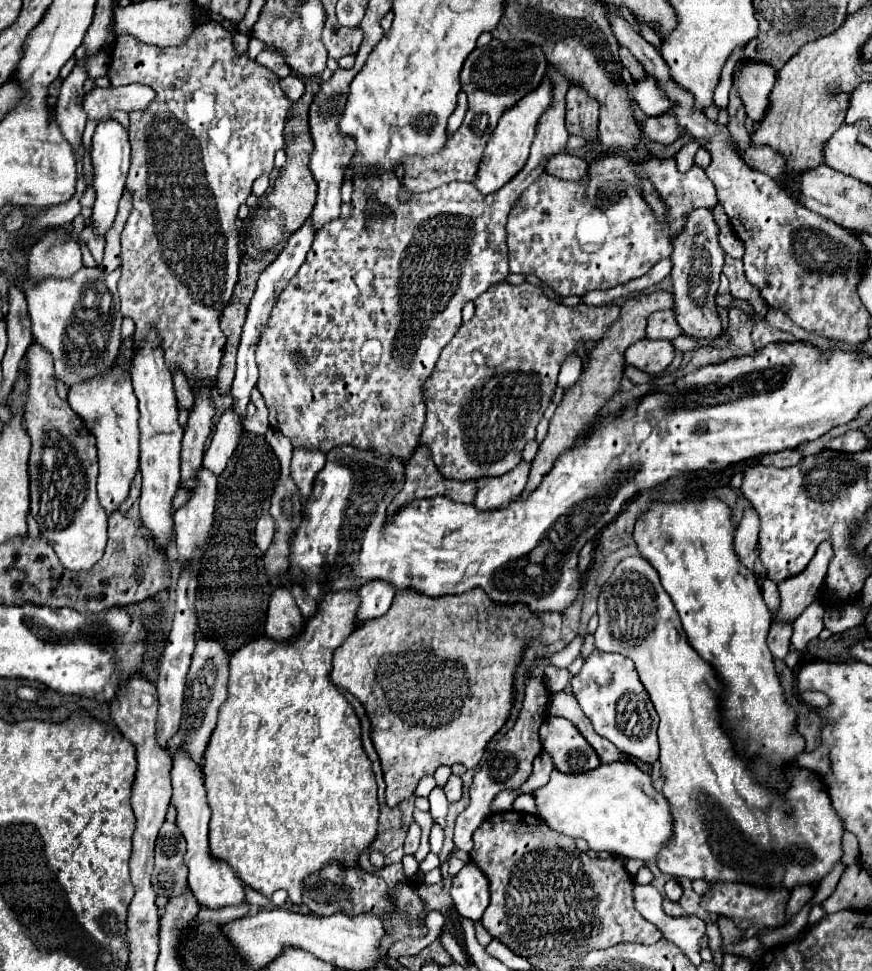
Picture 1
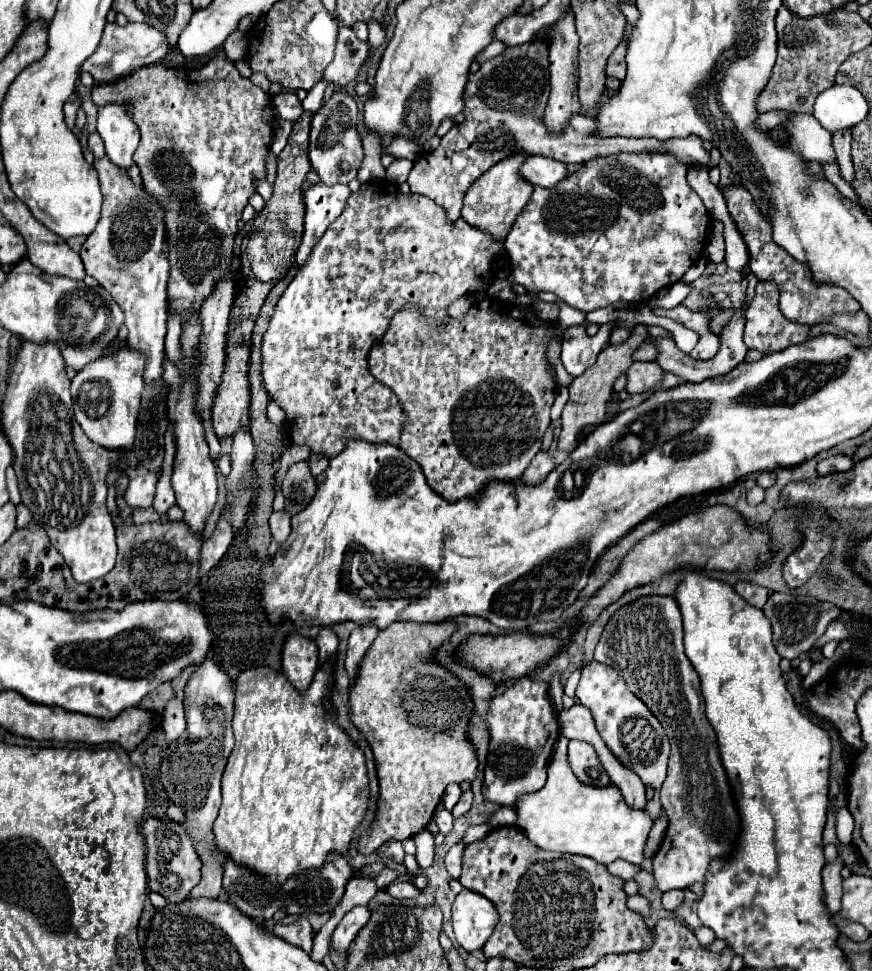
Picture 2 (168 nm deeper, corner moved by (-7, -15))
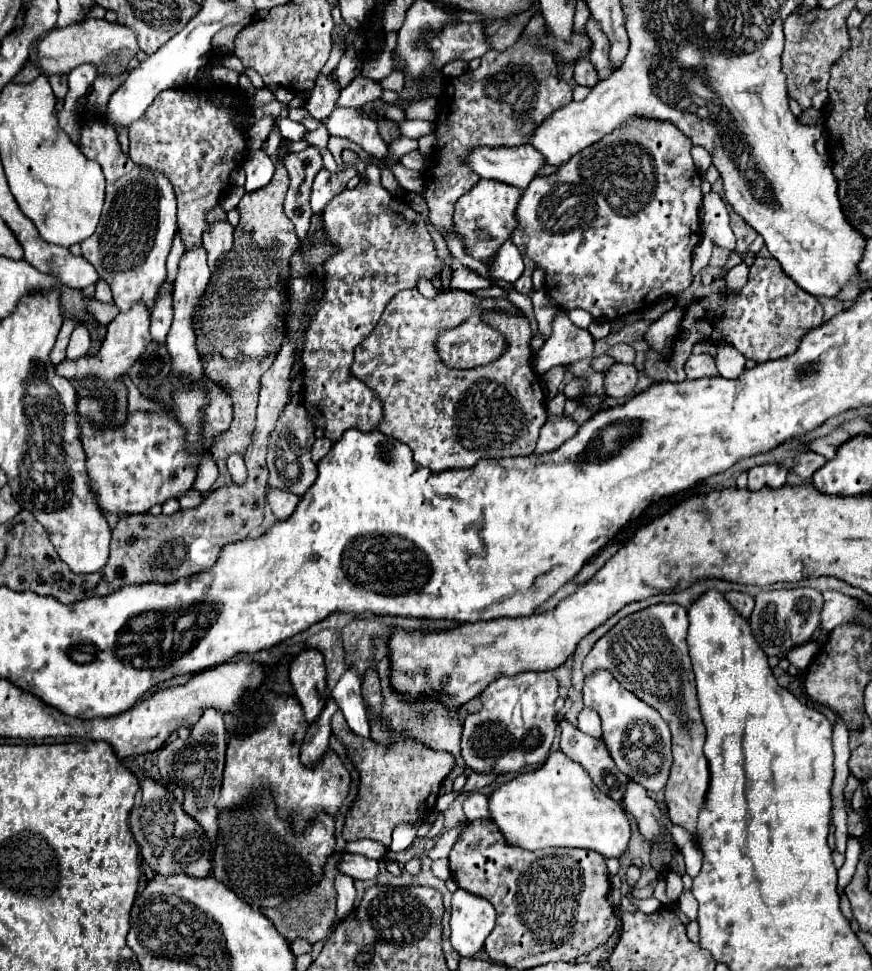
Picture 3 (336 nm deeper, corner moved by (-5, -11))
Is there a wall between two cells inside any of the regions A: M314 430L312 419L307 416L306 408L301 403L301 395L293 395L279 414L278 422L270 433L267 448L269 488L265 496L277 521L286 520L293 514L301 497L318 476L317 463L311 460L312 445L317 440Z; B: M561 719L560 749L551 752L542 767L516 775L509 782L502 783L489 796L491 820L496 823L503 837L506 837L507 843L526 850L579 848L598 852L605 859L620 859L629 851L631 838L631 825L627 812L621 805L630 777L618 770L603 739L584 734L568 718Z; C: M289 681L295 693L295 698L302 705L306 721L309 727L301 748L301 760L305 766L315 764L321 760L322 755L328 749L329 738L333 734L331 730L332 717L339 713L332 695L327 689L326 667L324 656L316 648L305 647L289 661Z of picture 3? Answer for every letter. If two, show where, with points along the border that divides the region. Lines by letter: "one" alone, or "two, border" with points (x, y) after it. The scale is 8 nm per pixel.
A: two, border (269, 487), (286, 489), (300, 497)
B: two, border (559, 750), (561, 749), (573, 759), (588, 774), (591, 781), (597, 787), (620, 803)
C: two, border (328, 692), (320, 713), (313, 722), (309, 723)

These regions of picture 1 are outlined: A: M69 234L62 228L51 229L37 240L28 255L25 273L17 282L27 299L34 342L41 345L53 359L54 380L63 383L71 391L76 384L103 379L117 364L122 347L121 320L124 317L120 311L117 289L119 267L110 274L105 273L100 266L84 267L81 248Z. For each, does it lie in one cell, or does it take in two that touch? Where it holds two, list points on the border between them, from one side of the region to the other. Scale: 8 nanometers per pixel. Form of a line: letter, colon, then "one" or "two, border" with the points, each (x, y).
A: two, border (83, 266), (69, 278), (47, 277), (37, 283), (30, 281), (24, 273)

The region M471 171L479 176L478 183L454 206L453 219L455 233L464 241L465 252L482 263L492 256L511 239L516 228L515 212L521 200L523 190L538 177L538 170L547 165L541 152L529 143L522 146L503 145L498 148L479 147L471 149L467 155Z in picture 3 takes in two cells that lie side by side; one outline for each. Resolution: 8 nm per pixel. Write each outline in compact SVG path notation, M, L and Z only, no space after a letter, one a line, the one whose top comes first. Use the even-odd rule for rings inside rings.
M529 143L522 146L503 145L498 148L479 147L471 149L467 155L471 171L479 178L498 180L524 190L538 170L547 165L541 152Z
M479 178L469 192L457 200L453 219L455 233L464 241L465 252L482 263L487 263L492 256L511 239L516 228L515 212L521 200L523 190L518 187L498 182L498 180Z

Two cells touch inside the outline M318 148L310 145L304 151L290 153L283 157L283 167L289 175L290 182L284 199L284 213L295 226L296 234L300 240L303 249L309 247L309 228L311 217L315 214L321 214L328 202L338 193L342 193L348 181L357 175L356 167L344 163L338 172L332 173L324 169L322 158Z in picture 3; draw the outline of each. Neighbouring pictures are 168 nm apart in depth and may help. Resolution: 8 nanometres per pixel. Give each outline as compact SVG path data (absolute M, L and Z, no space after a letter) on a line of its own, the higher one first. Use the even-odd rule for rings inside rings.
M310 145L304 151L283 157L283 167L290 182L284 199L284 213L295 226L303 249L309 247L309 228L313 210L310 205L311 189L323 162L318 148Z
M344 163L338 172L327 169L318 171L311 189L310 205L313 215L321 214L328 202L338 193L342 193L348 181L357 175L356 167Z

